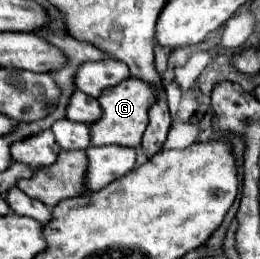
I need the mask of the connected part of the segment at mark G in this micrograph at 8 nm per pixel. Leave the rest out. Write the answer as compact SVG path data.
M128 78L118 86L110 86L104 94L100 94L98 102L102 108L102 116L88 124L90 126L90 146L136 146L142 140L142 134L148 124L148 106L154 100L154 88L138 78Z

